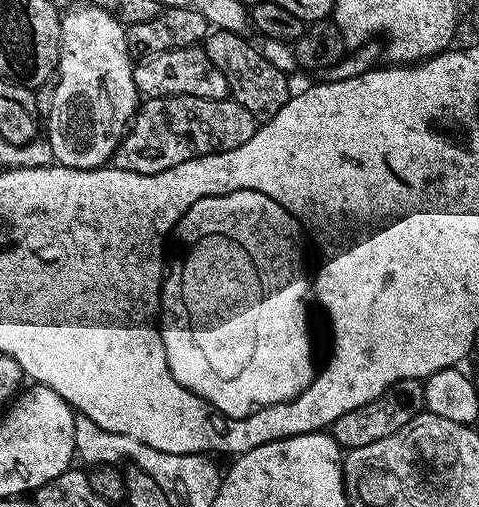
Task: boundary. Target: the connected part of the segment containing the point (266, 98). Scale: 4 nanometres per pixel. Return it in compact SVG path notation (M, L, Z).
M211 30L204 40L206 55L224 73L224 81L228 81L230 95L248 113L252 113L255 119L265 121L271 119L290 100L292 88L288 80L287 72L276 69L272 61L268 61L262 55L257 46L254 47L246 40L245 34L237 35L231 31Z

